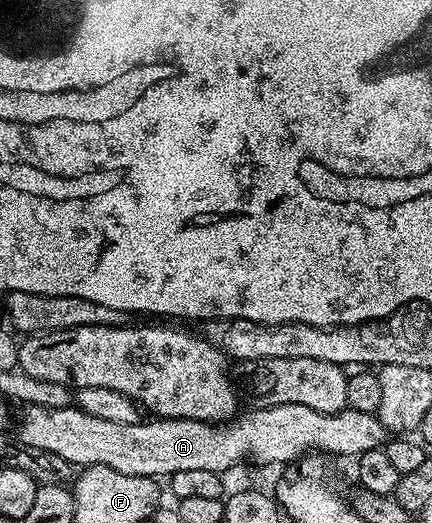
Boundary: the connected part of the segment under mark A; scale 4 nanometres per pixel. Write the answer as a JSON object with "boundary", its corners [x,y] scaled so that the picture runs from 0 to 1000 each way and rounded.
{"boundary":[[[60,772],[53,788],[37,795],[37,811],[42,803],[42,834],[39,839],[58,849],[65,857],[90,857],[93,860],[111,860],[111,868],[139,868],[139,876],[148,876],[157,885],[174,891],[206,891],[211,887],[229,887],[231,891],[259,891],[259,899],[278,899],[278,906],[315,906],[317,910],[354,910],[359,914],[389,914],[398,906],[407,906],[407,899],[491,899],[507,906],[523,906],[530,895],[542,895],[549,887],[560,887],[567,880],[590,880],[597,887],[671,887],[720,870],[752,868],[757,874],[771,872],[810,872],[824,876],[833,868],[843,868],[863,857],[880,857],[891,851],[898,839],[894,816],[875,805],[873,793],[863,788],[836,788],[833,784],[815,784],[801,780],[794,788],[778,792],[741,792],[741,784],[722,784],[715,776],[685,776],[669,772],[667,776],[630,776],[627,780],[590,778],[590,788],[563,786],[558,792],[544,793],[539,803],[521,807],[479,807],[475,803],[377,803],[373,799],[338,799],[317,811],[289,811],[287,807],[250,807],[243,799],[213,799],[213,792],[194,792],[194,784],[185,784],[178,776],[157,780],[113,780],[111,776],[83,776],[81,772]]]}

